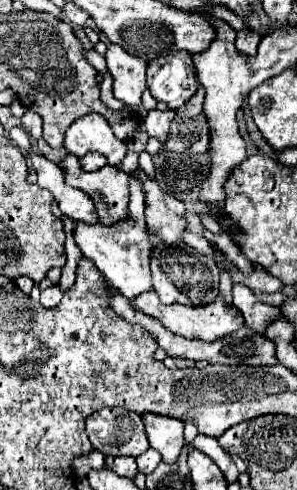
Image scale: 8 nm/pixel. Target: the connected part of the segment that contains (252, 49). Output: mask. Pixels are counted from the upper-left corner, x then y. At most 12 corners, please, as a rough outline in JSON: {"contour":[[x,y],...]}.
{"contour":[[256,31],[236,35],[242,55],[256,55],[262,35]]}

